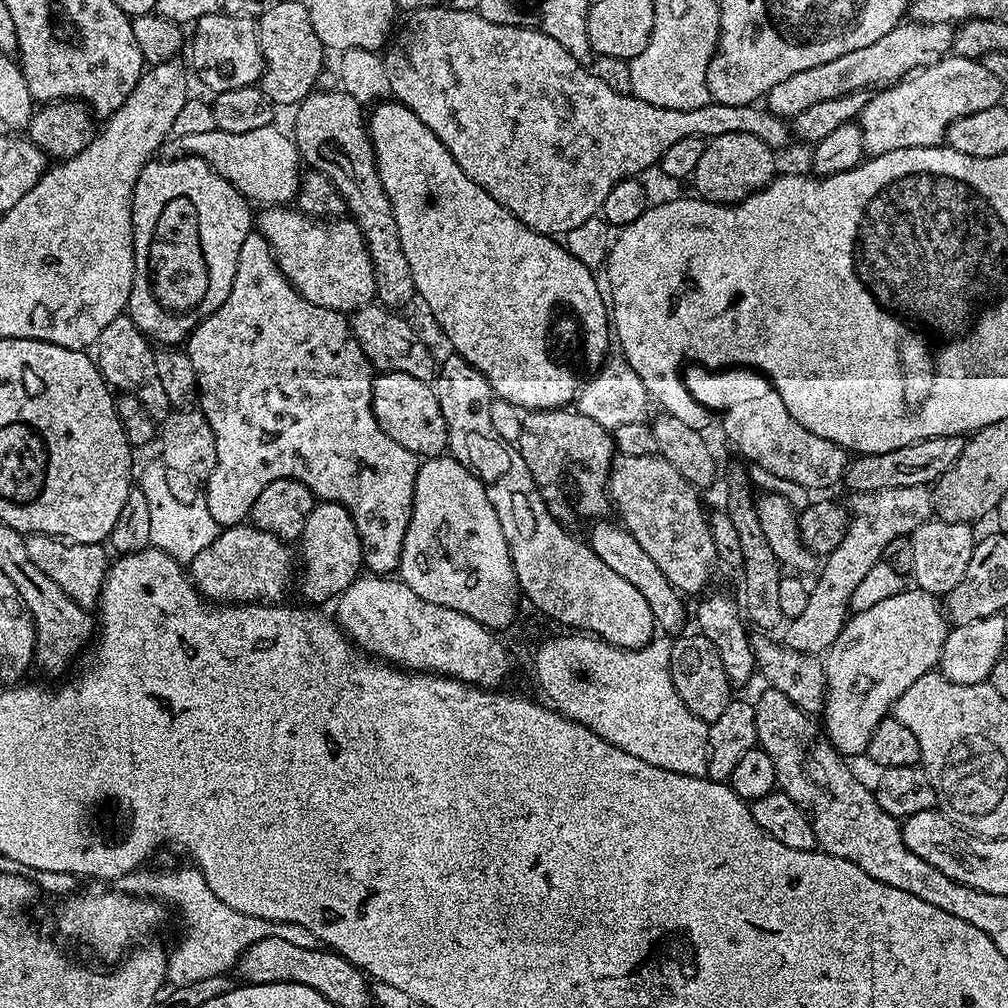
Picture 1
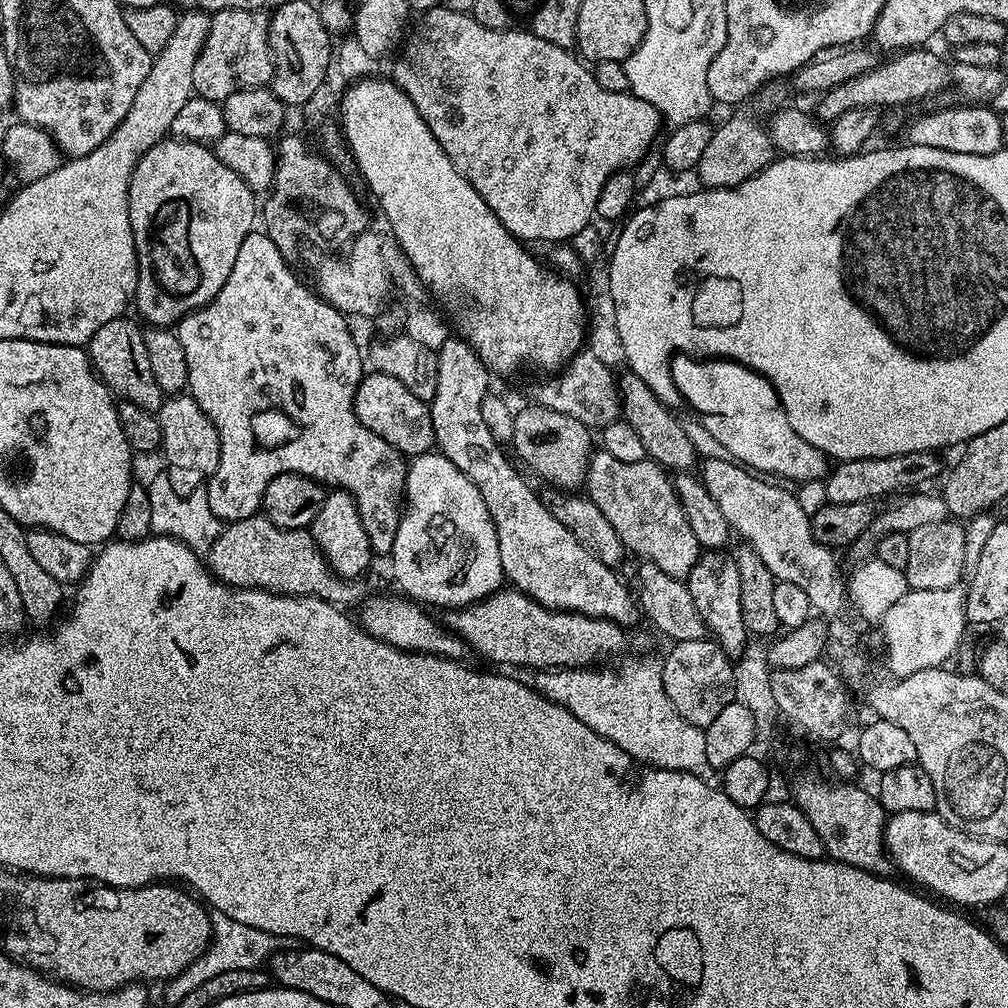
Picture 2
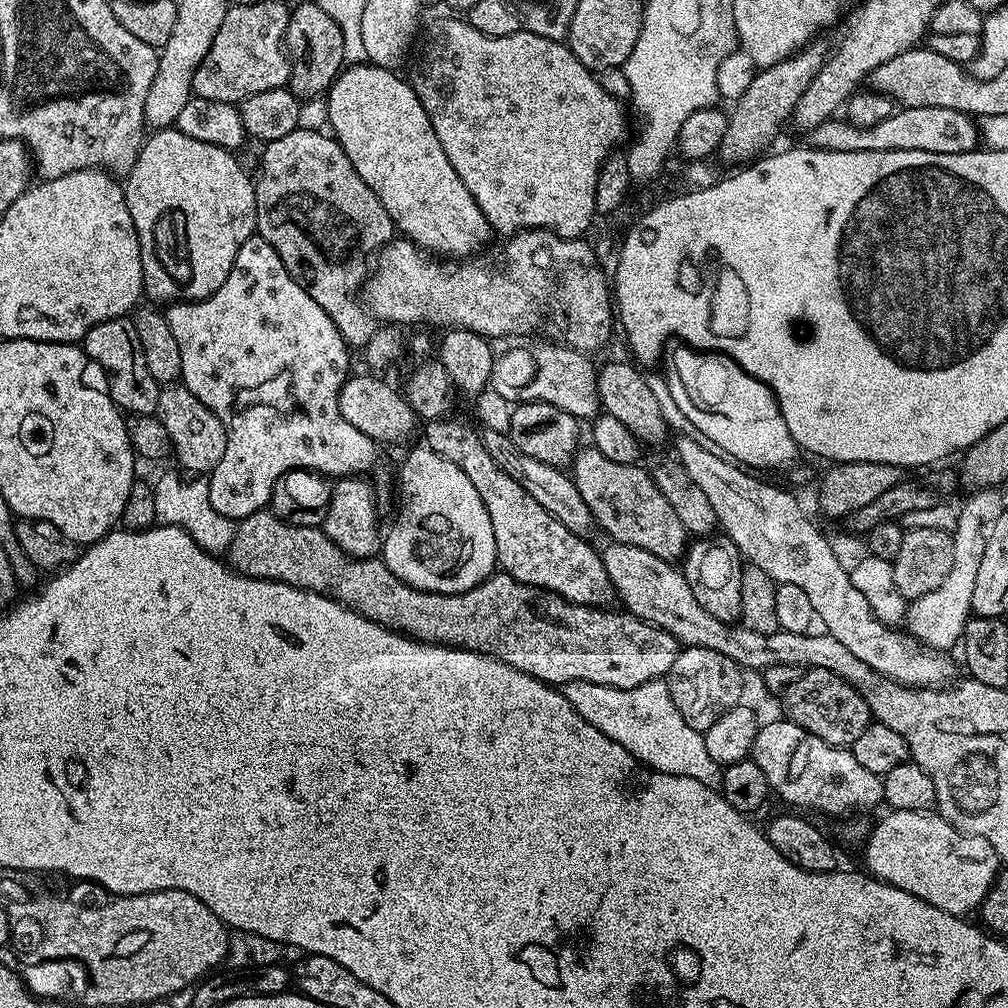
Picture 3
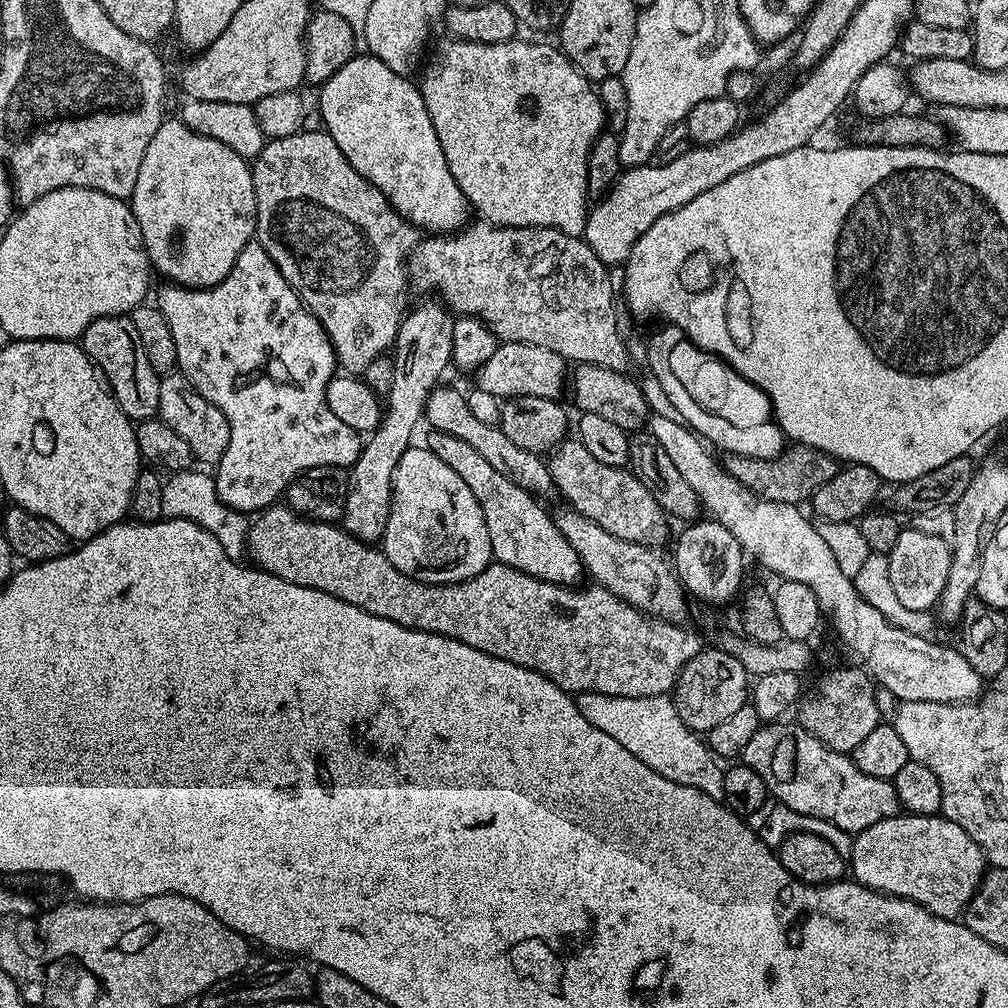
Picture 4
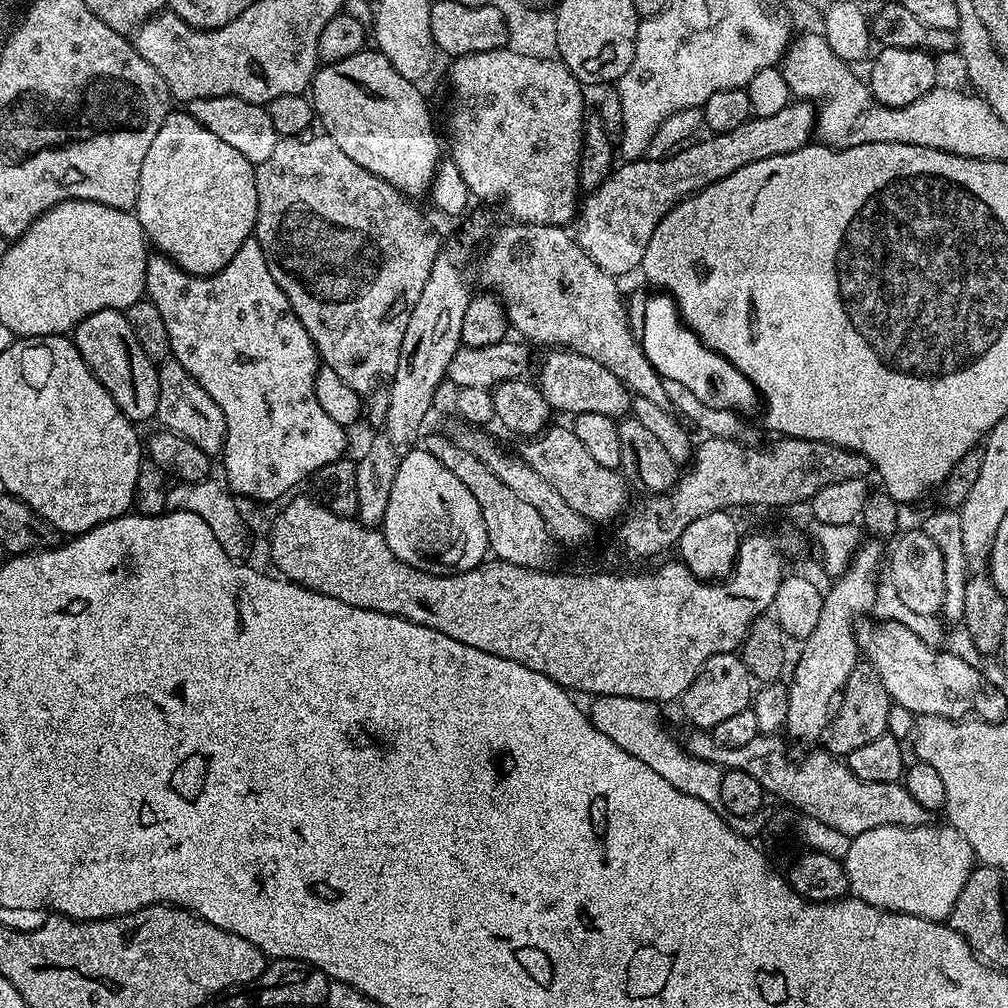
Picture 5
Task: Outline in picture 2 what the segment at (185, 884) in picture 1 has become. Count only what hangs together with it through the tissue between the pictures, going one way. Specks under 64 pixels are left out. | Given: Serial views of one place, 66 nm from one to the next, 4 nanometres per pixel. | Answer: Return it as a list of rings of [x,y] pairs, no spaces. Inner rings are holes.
[[[216,912],[212,916],[212,940],[208,947],[189,968],[182,970],[163,985],[164,996],[169,1000],[169,1005],[175,1006],[178,1002],[182,1002],[182,998],[186,998],[186,994],[191,994],[197,986],[202,986],[202,982],[206,982],[206,978],[226,974],[229,970],[259,969],[263,965],[260,963],[263,960],[265,963],[266,957],[273,947],[271,944],[274,944],[274,938],[269,932],[264,932],[254,926],[246,926],[234,918],[226,918],[226,914]]]

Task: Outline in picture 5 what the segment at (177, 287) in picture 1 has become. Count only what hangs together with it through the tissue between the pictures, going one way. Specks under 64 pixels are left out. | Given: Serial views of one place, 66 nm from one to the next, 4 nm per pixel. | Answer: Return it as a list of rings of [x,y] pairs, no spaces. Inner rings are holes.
[[[187,110],[176,111],[169,111],[167,118],[162,122],[162,130],[158,130],[154,142],[150,142],[150,151],[146,154],[146,158],[142,158],[142,174],[138,178],[138,198],[134,214],[142,226],[145,237],[150,241],[151,247],[159,255],[173,260],[181,270],[192,276],[213,276],[218,270],[225,268],[230,262],[230,258],[234,258],[234,254],[238,254],[242,242],[246,242],[253,235],[258,214],[256,170],[249,160],[242,158],[242,154],[238,154],[238,150],[234,150],[234,146],[229,146],[227,142],[222,142],[222,138],[210,134],[210,130],[206,130],[206,126],[202,126],[202,122],[194,119]]]

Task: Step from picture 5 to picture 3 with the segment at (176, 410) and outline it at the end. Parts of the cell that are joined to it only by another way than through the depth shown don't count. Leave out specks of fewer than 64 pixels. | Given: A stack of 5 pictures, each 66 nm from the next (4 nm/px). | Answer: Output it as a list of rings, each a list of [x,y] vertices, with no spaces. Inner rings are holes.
[[[182,382],[165,384],[160,389],[156,417],[166,426],[166,434],[170,434],[174,460],[181,464],[188,474],[210,474],[222,462],[222,454],[226,454],[226,430],[222,422]]]

